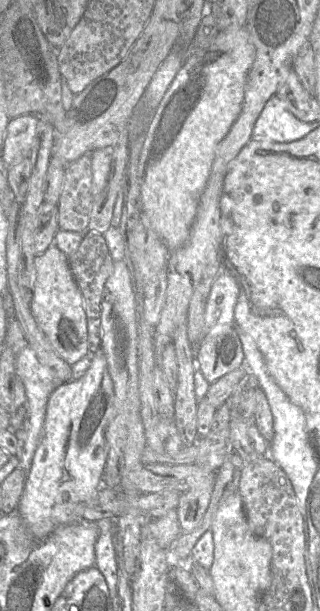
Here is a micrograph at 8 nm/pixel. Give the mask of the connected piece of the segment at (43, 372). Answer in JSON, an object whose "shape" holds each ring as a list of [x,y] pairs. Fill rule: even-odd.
{"shape":[[[29,346],[23,348],[17,354],[16,373],[17,377],[19,377],[25,385],[27,396],[27,419],[24,423],[26,441],[23,448],[21,448],[20,444],[18,444],[18,451],[16,455],[19,457],[21,462],[20,466],[23,468],[24,474],[27,477],[31,469],[36,449],[38,448],[44,435],[44,422],[48,399],[51,393],[62,383],[57,381],[50,369],[40,363],[35,351]]]}

